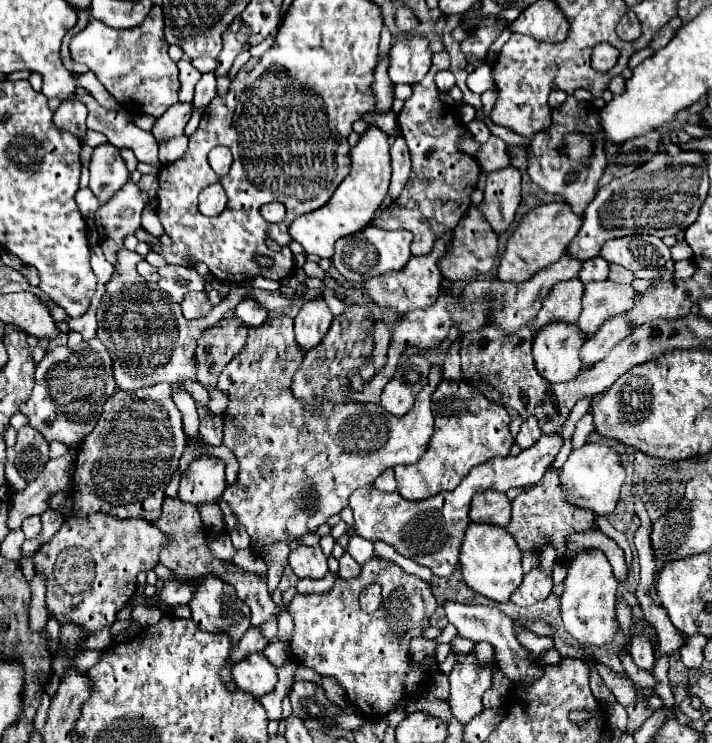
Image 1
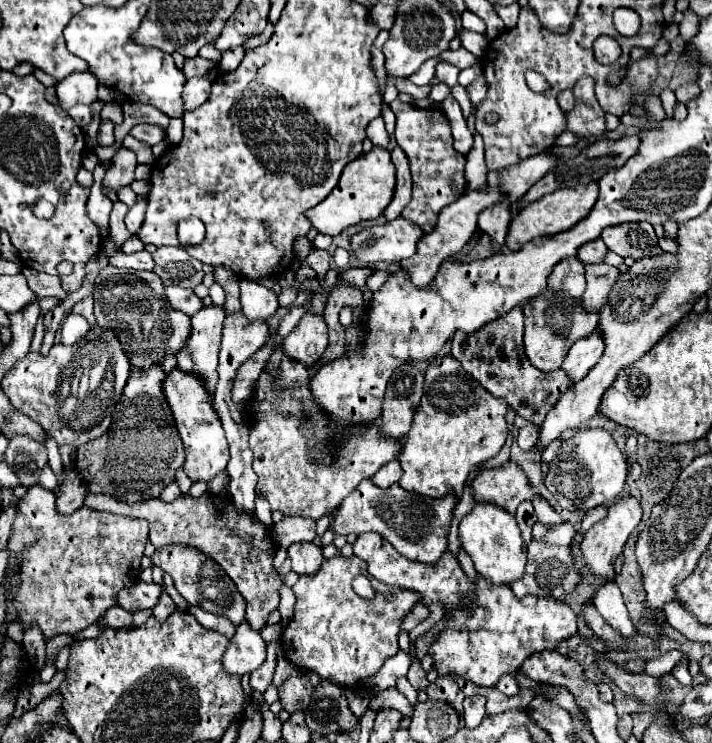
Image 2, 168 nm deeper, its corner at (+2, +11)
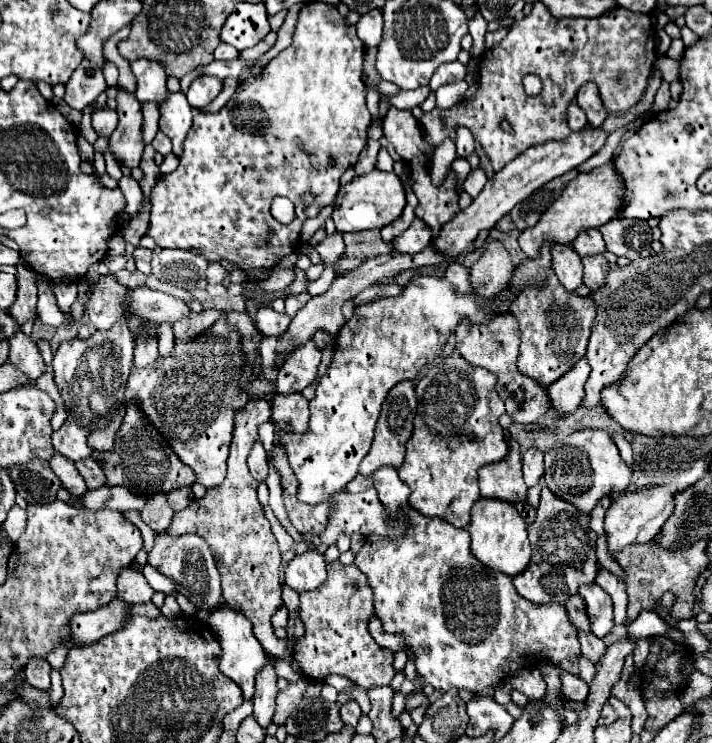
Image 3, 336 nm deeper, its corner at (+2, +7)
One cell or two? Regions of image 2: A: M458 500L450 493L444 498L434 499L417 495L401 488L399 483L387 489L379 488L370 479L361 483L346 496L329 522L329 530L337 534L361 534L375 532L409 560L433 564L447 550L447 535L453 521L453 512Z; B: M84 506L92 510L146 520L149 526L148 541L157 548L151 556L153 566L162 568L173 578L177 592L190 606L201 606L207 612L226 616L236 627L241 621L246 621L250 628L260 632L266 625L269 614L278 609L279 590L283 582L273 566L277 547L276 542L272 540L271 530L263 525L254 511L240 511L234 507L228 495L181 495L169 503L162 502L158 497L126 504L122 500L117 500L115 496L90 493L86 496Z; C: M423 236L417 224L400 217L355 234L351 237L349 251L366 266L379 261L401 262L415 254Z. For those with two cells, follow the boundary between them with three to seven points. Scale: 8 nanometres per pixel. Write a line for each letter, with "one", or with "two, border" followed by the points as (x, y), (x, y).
A: one
B: two, border (157, 548), (179, 543), (196, 547), (208, 555), (232, 580), (244, 600), (245, 620)
C: one

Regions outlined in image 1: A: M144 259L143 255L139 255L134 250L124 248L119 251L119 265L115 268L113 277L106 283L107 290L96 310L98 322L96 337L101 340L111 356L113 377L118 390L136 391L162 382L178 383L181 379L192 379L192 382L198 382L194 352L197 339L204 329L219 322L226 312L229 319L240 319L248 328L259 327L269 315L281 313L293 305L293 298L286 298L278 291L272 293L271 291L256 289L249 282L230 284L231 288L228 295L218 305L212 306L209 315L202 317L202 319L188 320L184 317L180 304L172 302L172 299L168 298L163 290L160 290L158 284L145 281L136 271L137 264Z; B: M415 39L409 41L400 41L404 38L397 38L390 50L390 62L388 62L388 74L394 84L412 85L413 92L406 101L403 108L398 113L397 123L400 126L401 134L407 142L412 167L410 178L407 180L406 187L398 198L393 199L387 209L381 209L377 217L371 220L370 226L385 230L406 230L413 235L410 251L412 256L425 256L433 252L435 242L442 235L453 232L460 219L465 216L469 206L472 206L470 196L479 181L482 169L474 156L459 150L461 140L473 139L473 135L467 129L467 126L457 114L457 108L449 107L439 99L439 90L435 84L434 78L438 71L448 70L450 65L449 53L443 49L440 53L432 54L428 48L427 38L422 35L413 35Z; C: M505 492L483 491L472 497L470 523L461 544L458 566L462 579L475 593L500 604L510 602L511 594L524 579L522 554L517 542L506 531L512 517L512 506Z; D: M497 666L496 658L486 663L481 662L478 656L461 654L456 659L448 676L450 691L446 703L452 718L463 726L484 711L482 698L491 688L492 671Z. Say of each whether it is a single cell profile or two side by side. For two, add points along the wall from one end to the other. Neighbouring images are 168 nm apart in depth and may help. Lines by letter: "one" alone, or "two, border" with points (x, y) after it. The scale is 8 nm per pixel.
A: two, border (225, 311), (247, 297), (258, 302), (269, 314)
B: two, border (432, 54), (428, 71), (422, 79), (412, 85)
C: two, border (470, 522), (487, 522), (505, 528)
D: one

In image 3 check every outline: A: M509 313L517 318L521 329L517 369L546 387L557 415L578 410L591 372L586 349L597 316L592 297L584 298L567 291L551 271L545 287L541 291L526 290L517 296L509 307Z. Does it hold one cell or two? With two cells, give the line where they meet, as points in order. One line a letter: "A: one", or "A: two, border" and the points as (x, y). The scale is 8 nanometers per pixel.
A: two, border (585, 356), (583, 355), (546, 387)

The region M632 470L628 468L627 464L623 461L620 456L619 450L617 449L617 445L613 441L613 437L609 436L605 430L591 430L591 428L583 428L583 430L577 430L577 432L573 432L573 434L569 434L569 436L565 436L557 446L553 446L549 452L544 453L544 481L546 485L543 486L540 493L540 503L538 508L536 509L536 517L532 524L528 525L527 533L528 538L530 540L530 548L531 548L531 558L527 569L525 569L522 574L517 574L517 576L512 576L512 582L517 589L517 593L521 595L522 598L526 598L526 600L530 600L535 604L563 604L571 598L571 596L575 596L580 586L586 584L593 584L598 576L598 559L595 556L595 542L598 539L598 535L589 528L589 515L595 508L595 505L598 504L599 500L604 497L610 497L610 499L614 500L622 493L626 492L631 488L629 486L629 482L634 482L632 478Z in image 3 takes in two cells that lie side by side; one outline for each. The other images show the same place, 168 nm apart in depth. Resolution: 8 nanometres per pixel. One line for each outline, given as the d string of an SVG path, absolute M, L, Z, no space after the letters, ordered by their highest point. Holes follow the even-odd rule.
M577 430L544 453L543 476L546 486L555 496L573 504L581 516L590 515L601 498L614 500L629 490L629 482L634 482L631 475L632 470L621 458L613 437L605 430Z
M543 486L536 517L528 525L531 558L522 574L512 576L517 593L535 604L563 604L575 596L580 586L593 584L598 576L595 542L598 535L589 528L589 515L581 516L573 504L555 496Z

